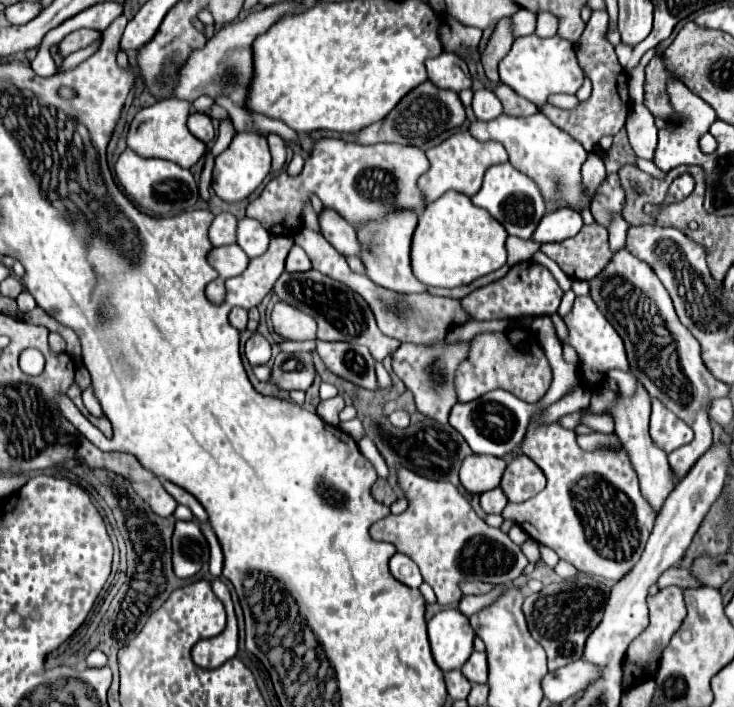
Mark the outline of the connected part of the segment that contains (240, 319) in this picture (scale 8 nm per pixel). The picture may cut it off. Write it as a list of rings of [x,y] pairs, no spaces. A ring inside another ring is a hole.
[[[234,308],[230,312],[230,324],[238,330],[244,330],[246,328],[246,322],[248,322],[248,310],[244,308]]]

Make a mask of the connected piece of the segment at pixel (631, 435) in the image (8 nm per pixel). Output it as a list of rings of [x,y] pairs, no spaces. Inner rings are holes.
[[[638,384],[638,390],[632,398],[619,396],[618,402],[612,408],[612,414],[614,414],[614,422],[616,422],[616,436],[620,438],[622,446],[628,450],[628,454],[632,458],[632,464],[636,466],[642,494],[644,494],[644,498],[648,498],[652,508],[660,510],[660,506],[664,504],[664,498],[672,492],[674,486],[672,486],[672,478],[668,474],[668,470],[670,470],[668,454],[654,444],[654,440],[650,438],[650,432],[648,432],[648,422],[650,422],[650,396],[648,396],[648,392]]]

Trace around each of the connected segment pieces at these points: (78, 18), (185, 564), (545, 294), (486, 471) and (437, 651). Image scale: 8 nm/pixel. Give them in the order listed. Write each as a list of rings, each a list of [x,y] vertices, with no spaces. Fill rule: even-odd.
[[[100,2],[100,4],[94,4],[86,10],[82,10],[80,14],[68,18],[66,22],[62,22],[56,30],[50,30],[42,44],[46,48],[58,44],[68,32],[74,32],[76,28],[96,28],[100,32],[104,32],[120,14],[122,14],[122,8],[124,4],[122,2]]]
[[[178,520],[172,536],[172,568],[178,578],[192,578],[210,558],[208,542],[198,522]]]
[[[534,260],[520,262],[508,270],[508,274],[488,286],[482,286],[461,300],[463,309],[477,321],[514,320],[522,316],[550,316],[558,310],[562,300],[562,290],[548,268]],[[483,304],[484,306],[480,305]],[[492,304],[492,307],[485,306]]]
[[[472,454],[464,458],[460,468],[460,482],[470,494],[482,494],[500,486],[506,462],[488,454]]]
[[[446,608],[428,622],[428,638],[436,664],[448,672],[462,668],[474,650],[474,630],[458,608]]]

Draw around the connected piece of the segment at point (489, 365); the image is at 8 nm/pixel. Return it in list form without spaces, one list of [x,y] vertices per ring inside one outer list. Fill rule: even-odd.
[[[512,328],[508,332],[494,332],[494,334],[478,334],[472,340],[470,356],[460,364],[460,372],[456,372],[456,390],[458,390],[460,402],[470,402],[470,400],[484,396],[486,392],[502,388],[502,390],[518,396],[520,400],[532,404],[532,402],[538,402],[538,398],[542,398],[546,394],[550,382],[552,382],[550,364],[536,340],[536,334],[528,328]]]

